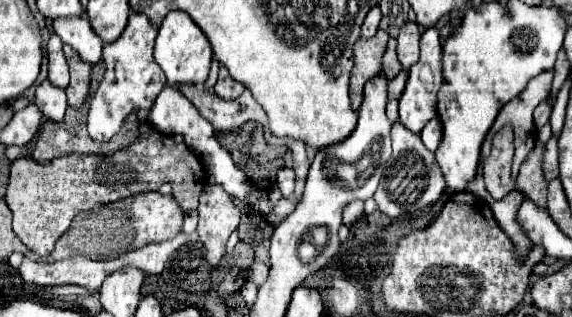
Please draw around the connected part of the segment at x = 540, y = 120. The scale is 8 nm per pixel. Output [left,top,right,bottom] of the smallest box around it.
[534,101,550,129]

